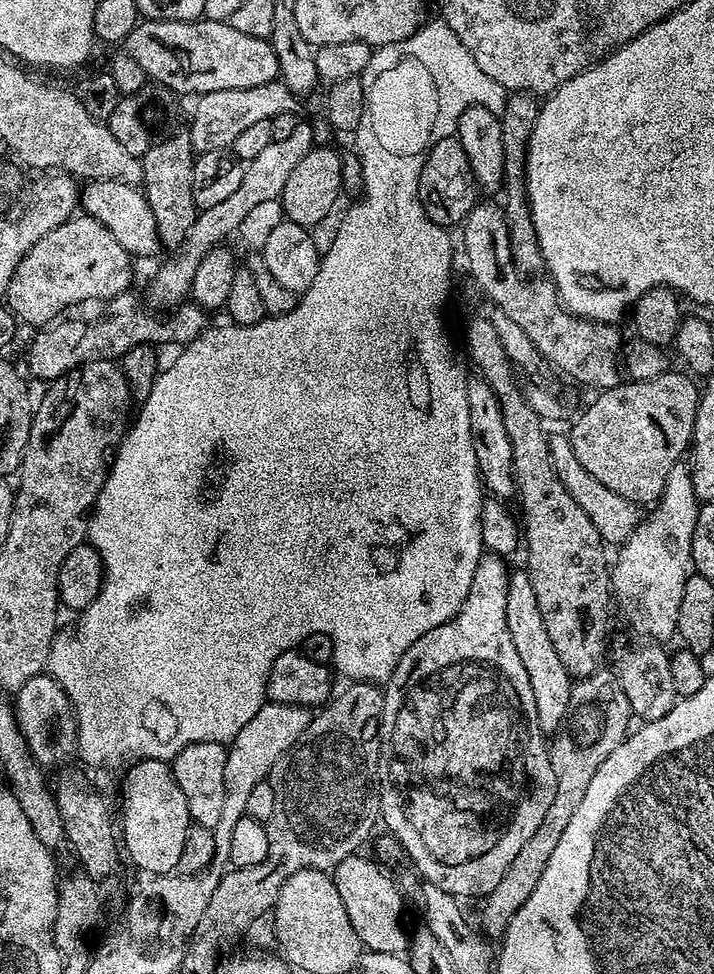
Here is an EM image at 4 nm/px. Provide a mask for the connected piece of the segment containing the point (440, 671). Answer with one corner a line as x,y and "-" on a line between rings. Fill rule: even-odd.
495,554
481,555
478,566
472,575
470,590
466,594
466,602
460,607
459,614
454,618
450,618
450,622
446,622
442,626
434,626
434,630
422,634
422,638
418,638
418,642
414,642
414,646
410,646
410,650
406,650
406,654
402,654
394,674
389,678
386,687
383,689
384,709
380,715
380,814
382,824
389,828
385,829
391,833
396,843
406,853
406,856
408,852
409,858
416,863
417,870
425,876
423,879
427,883
438,886
457,898
465,898
464,896
483,898
490,894
490,890
494,890
494,886
498,886
502,874
506,874
506,866
510,866
510,862
514,862
514,857
518,855
518,850
522,850
522,846
526,846
526,841
534,835
534,830
538,830
539,824
542,823
542,818
546,818
546,810
550,810
550,802
554,802
554,790
556,789
556,775
552,769
550,744
546,739
546,733
540,728
538,710
534,710
534,690
530,690
530,678
526,678
526,670
522,667
522,658
518,658
518,650
514,650
514,642
510,639
510,626
506,626
506,594
508,593
510,568
507,568
504,564
507,563

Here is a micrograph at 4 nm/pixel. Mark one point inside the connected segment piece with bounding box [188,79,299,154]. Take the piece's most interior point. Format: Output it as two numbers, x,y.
220,116

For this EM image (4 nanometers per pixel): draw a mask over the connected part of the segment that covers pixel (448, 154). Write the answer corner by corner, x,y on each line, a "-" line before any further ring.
447,136
438,142
426,154
422,172
418,178
418,198
426,210
426,218
438,226
449,230
463,225
470,210
477,204
478,185
470,170
470,158
462,150
462,142
456,136

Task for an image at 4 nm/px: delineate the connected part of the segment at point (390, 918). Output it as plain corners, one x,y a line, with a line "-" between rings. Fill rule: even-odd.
364,854
347,856
345,860
338,862
336,868
331,869
330,875
338,890
338,898
342,898
342,906
346,906
350,926
354,926
354,934
358,934
361,945
369,952
399,956
407,953
410,943
409,929
404,929
404,900
400,897
395,882
379,868
381,865
375,859
372,860
367,860

